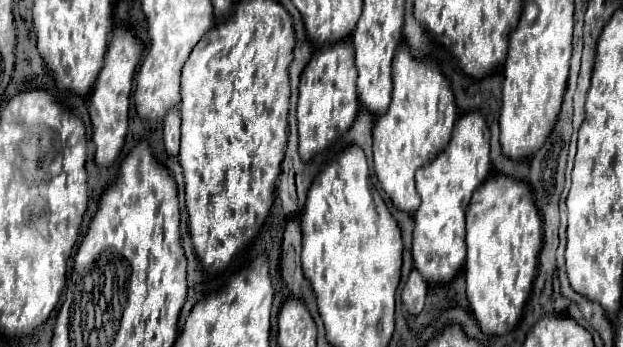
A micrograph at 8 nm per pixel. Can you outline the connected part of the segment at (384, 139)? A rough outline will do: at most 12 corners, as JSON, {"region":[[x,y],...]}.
{"region":[[404,42],[374,118],[374,170],[414,214],[414,174],[446,148],[458,110],[432,60]]}

